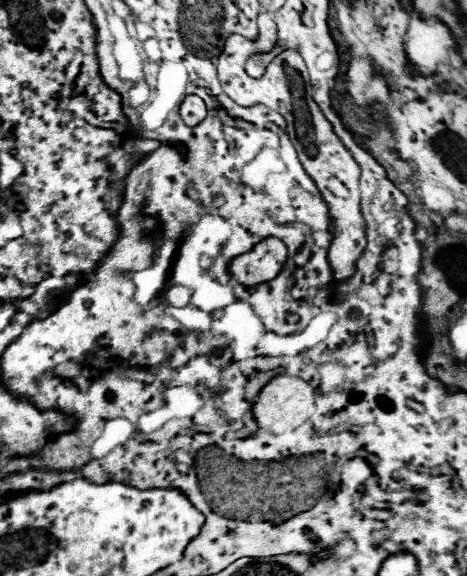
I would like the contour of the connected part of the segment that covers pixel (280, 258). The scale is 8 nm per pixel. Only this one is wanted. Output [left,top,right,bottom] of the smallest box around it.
[231,237,287,287]

